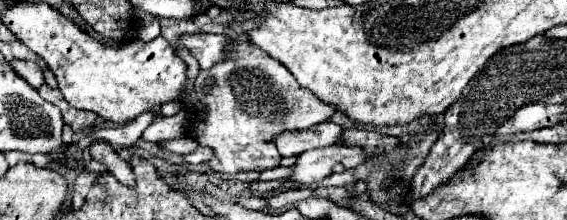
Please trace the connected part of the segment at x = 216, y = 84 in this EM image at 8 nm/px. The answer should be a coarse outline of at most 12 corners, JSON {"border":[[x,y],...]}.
{"border":[[230,38],[200,70],[190,138],[220,174],[278,168],[278,134],[336,114]]}

